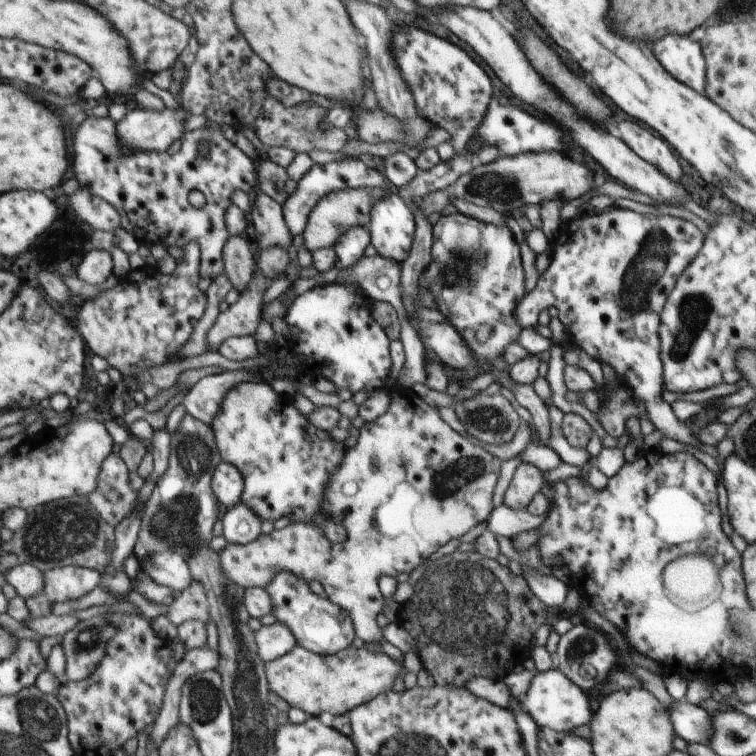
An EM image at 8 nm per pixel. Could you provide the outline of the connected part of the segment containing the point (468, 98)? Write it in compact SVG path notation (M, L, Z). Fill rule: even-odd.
M417 28L395 34L393 54L400 75L411 91L416 114L430 120L435 128L448 132L454 154L461 155L489 109L493 88L485 72L461 48Z

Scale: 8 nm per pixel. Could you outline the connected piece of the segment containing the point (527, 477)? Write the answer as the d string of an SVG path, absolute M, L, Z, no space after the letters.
M519 463L514 470L509 486L501 492L500 502L510 509L525 509L534 496L544 490L547 482L538 467Z

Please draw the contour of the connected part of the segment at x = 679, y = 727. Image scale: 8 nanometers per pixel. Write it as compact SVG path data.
M681 699L668 709L670 721L677 737L686 743L705 745L712 735L711 715Z

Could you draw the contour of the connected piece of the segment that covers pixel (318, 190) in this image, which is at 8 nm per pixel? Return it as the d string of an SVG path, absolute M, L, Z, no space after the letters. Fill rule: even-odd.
M342 159L321 165L314 164L297 182L293 193L288 194L286 201L281 205L282 217L287 230L291 235L302 234L306 217L313 205L325 194L341 189L354 189L359 187L380 187L386 183L379 173L366 167L359 159Z

